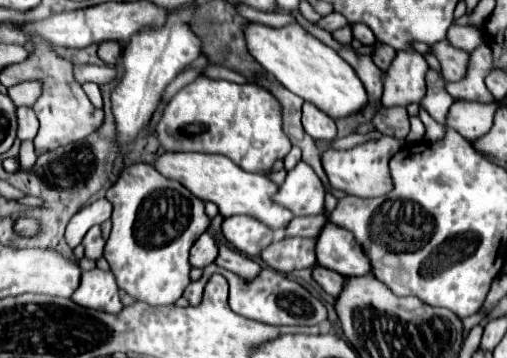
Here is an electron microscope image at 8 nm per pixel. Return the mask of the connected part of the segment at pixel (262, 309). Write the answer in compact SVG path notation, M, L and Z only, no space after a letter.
M207 265L203 269L203 275L199 281L191 281L189 287L185 289L183 297L189 301L189 305L199 305L201 303L201 295L203 295L203 287L207 283L207 279L213 275L213 273L221 273L227 281L229 281L229 305L235 313L247 317L247 319L255 319L255 321L261 321L261 323L269 323L269 325L319 325L327 319L327 309L325 305L315 299L305 287L301 287L297 281L285 277L283 273L275 271L275 269L269 269L269 267L263 267L261 275L247 283L243 281L241 277L237 277L235 273L219 267L219 265Z

